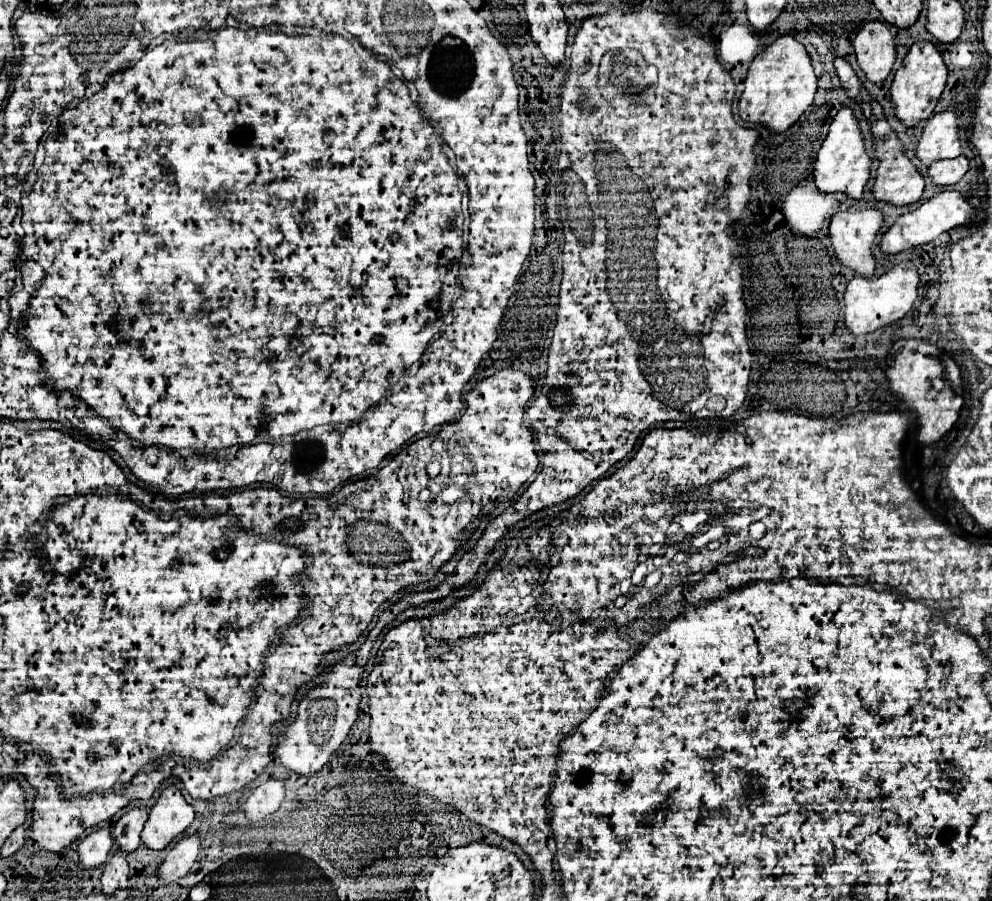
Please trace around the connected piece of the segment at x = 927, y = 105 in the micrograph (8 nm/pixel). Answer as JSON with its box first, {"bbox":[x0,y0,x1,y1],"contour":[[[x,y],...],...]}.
{"bbox":[891,42,947,126],"contour":[[[915,42],[907,56],[903,58],[901,68],[895,72],[891,84],[891,100],[895,104],[895,112],[905,126],[915,126],[919,120],[925,120],[933,114],[933,108],[947,84],[947,66],[935,48],[933,42]]]}

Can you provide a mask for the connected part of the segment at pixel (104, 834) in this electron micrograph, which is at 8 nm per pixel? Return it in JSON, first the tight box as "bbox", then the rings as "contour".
{"bbox":[77,828,111,868],"contour":[[[99,828],[81,840],[77,854],[85,868],[95,868],[107,862],[109,848],[111,848],[111,832],[107,828]]]}

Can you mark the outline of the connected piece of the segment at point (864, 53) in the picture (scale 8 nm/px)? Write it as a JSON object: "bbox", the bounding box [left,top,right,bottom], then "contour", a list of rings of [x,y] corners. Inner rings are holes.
{"bbox":[853,20,895,84],"contour":[[[881,20],[867,22],[857,32],[853,46],[865,76],[875,84],[881,84],[895,64],[895,38],[887,24]]]}

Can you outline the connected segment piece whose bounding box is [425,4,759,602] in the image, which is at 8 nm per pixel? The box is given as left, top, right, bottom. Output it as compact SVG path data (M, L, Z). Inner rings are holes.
M639 4L639 8L625 12L619 8L613 8L607 14L601 16L589 16L581 20L581 28L577 32L577 56L571 56L569 72L565 76L563 86L559 88L561 98L561 152L559 152L559 172L561 172L561 190L565 198L565 220L563 220L563 280L561 280L561 292L559 292L559 312L557 312L557 324L553 330L553 342L547 356L547 374L545 384L531 400L527 414L531 420L535 442L541 448L541 472L537 478L529 484L529 488L519 496L519 500L509 506L503 514L493 518L483 536L477 540L475 548L463 552L463 556L457 562L457 568L453 574L447 574L443 584L437 588L425 590L425 602L445 598L453 588L467 584L473 580L479 566L485 562L487 552L495 546L495 542L505 534L509 526L513 526L517 520L527 518L529 514L547 508L551 504L559 504L575 494L579 494L585 486L589 486L593 480L599 480L613 464L623 460L635 446L639 434L647 428L651 428L657 422L683 422L689 418L729 418L733 412L737 412L747 394L749 386L749 374L751 374L751 352L747 344L747 306L743 300L743 258L741 258L741 246L739 242L729 236L727 228L741 218L741 214L749 206L751 198L751 174L755 170L755 142L757 142L757 128L745 128L737 126L733 114L731 114L731 102L736 93L736 84L731 74L719 64L717 60L717 48L715 42L707 36L699 36L697 28L689 24L681 24L677 14L663 14L653 10L651 6ZM567 374L577 374L579 384L569 386Z

